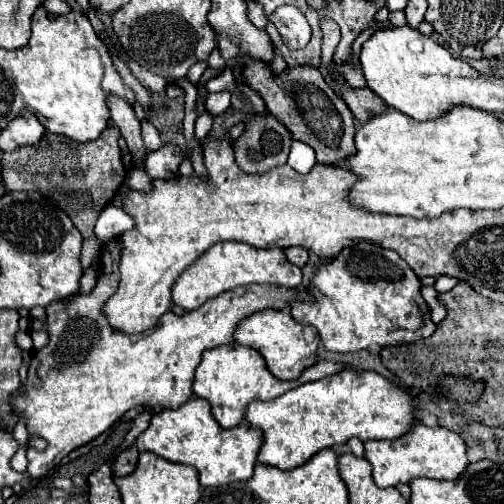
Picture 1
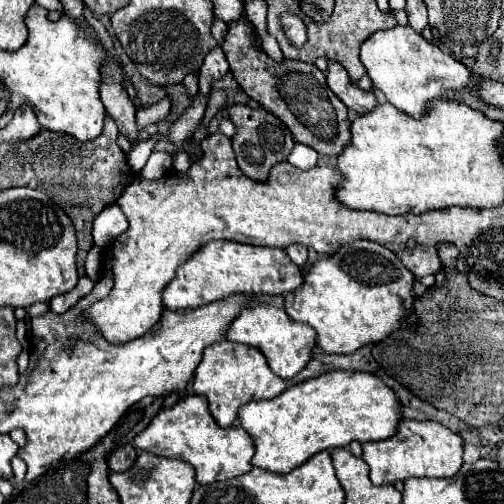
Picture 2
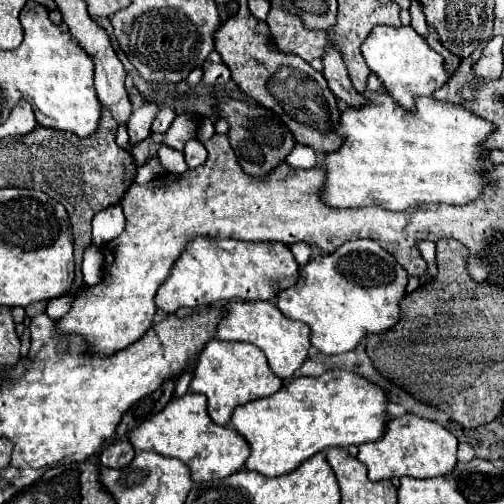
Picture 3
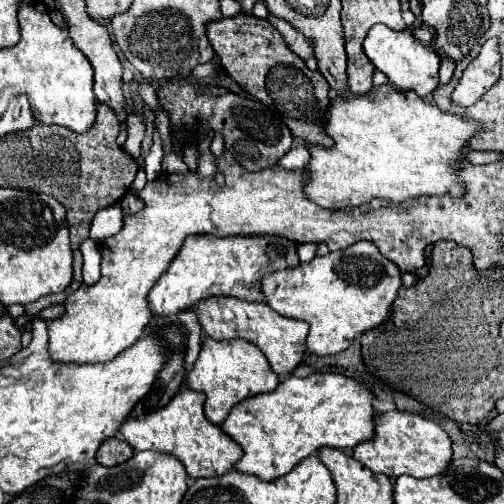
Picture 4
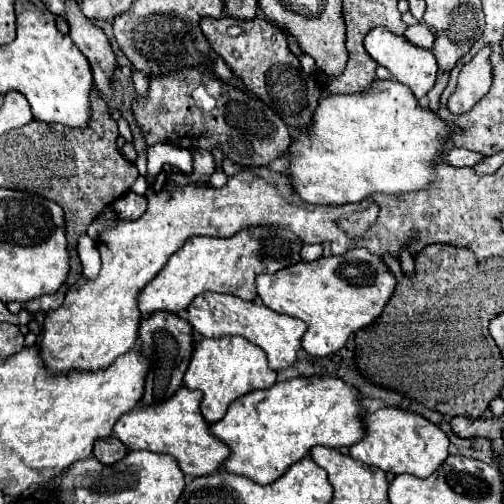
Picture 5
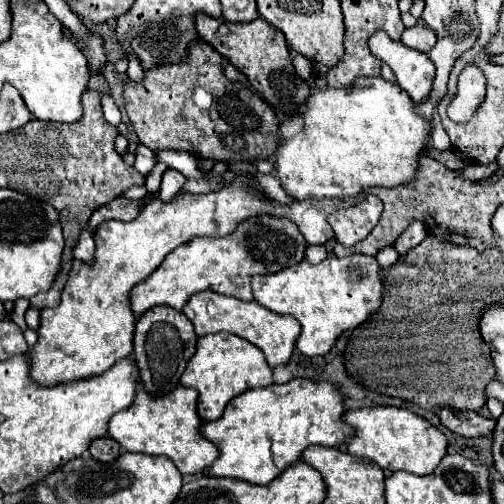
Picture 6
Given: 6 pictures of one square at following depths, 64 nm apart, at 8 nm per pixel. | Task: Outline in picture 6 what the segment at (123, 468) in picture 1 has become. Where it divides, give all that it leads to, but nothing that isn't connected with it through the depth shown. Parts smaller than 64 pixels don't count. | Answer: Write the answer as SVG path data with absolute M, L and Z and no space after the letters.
M104 436L104 438L98 438L90 444L88 448L90 456L96 458L98 462L112 462L118 454L120 454L120 444L114 442L110 436Z

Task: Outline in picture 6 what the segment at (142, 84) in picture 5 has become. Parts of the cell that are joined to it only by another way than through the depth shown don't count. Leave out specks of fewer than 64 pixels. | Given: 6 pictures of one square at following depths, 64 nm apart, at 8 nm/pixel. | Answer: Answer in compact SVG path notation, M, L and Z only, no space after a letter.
M126 52L126 56L128 58L128 69L127 69L127 76L131 79L134 80L134 82L139 82L144 75L144 69L140 65L138 59Z

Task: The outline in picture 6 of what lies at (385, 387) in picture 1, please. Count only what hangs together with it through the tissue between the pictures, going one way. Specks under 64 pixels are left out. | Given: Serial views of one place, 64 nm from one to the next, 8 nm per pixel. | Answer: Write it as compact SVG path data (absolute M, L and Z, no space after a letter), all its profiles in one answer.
M294 378L286 384L270 384L266 388L252 388L236 396L224 410L224 414L214 420L202 424L202 434L218 448L218 458L204 472L212 478L234 478L250 484L268 484L290 464L298 462L302 452L308 446L338 446L352 434L352 428L346 426L340 416L344 414L344 398L338 388L330 382L312 382L304 378Z

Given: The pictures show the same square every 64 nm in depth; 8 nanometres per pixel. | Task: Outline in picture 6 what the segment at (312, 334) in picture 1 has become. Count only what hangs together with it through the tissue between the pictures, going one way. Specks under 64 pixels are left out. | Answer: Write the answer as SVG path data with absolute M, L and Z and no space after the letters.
M204 290L204 292L194 294L186 302L182 312L194 324L198 336L216 334L216 332L230 332L230 334L236 334L236 336L252 342L256 348L260 348L264 352L270 368L288 362L288 358L294 350L294 342L300 334L300 324L292 316L274 314L272 310L262 308L258 302L242 302L238 298L222 296L222 294L216 294L212 290Z

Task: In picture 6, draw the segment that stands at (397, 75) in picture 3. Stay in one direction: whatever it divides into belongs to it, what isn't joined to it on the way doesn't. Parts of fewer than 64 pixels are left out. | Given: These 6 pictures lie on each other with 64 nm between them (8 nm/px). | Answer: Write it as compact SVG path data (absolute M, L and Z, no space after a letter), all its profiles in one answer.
M376 32L368 42L372 54L386 62L396 74L396 82L414 102L426 98L434 82L434 64L424 52L414 52L400 42L392 42L388 34Z

